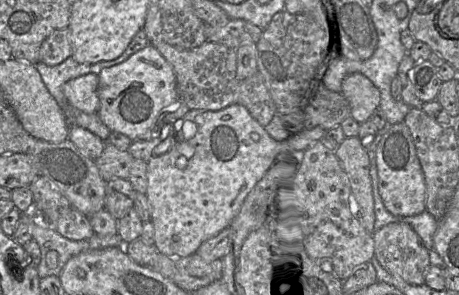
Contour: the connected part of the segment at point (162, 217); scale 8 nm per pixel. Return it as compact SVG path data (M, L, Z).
M231 105L219 111L200 111L189 110L182 118L174 121L173 126L173 143L170 149L165 153L159 154L157 157L151 157L147 161L147 200L149 203L151 222L154 226L155 243L153 246L145 244L140 238L125 244L125 251L128 256L140 266L154 270L157 265L158 252L172 258L183 258L193 255L197 252L199 247L208 239L216 236L223 229L229 227L234 218L238 215L245 199L251 191L260 185L266 177L278 166L291 166L291 162L300 157L308 149L317 146L325 136L326 132L322 128L314 128L312 130L302 130L300 134L290 136L285 142L276 143L271 140L265 128L262 127L248 112L248 110L241 105Z

